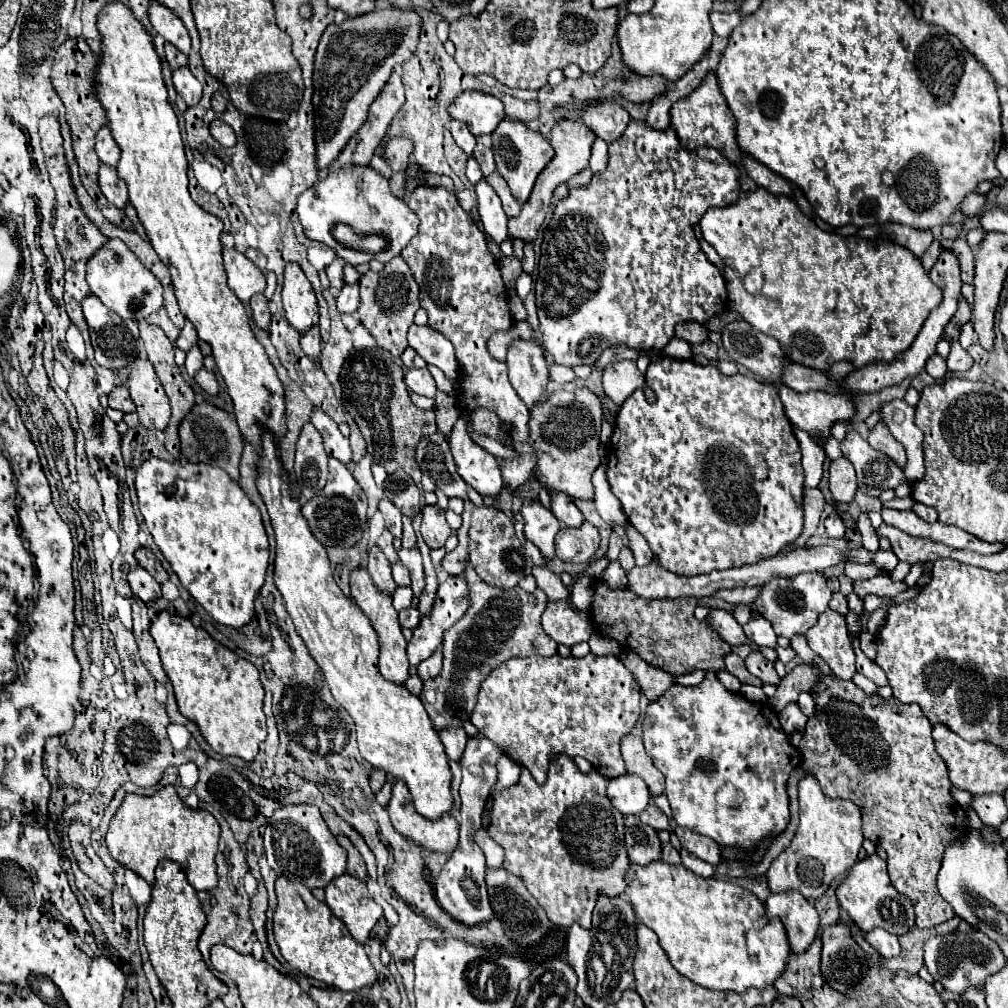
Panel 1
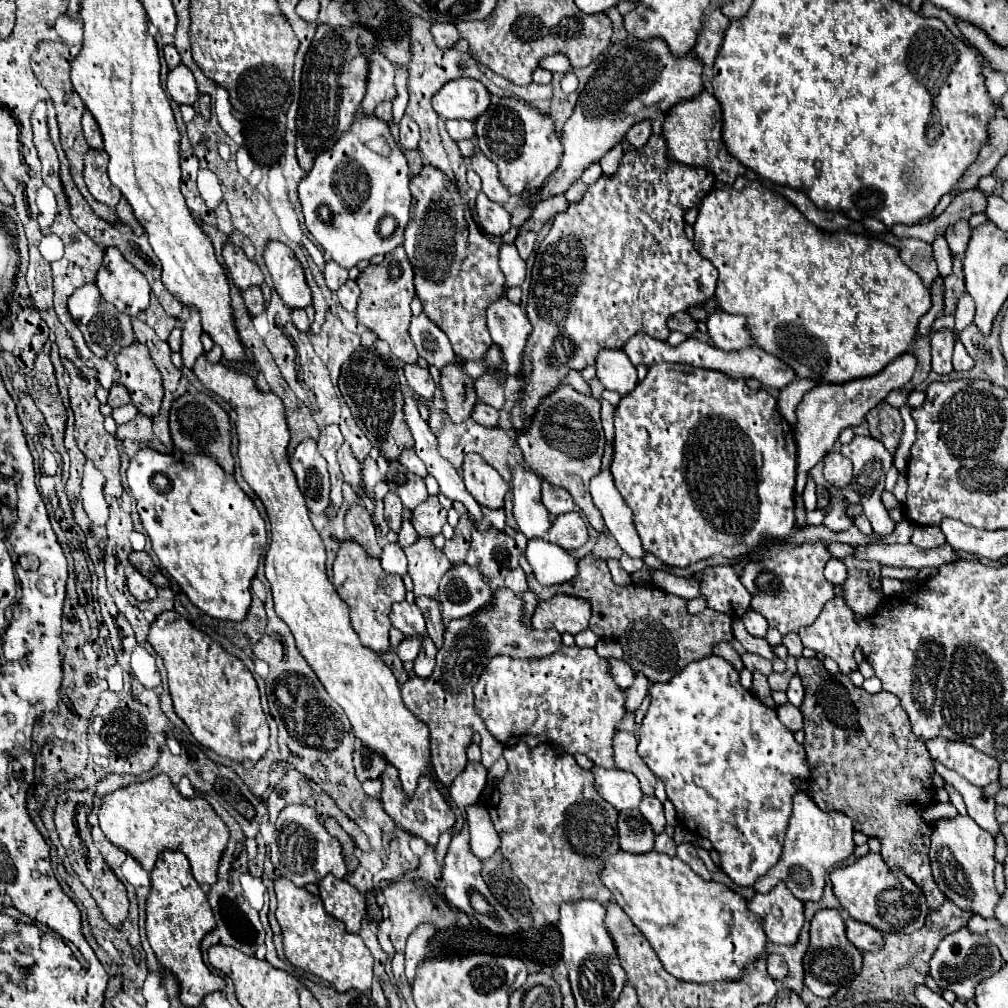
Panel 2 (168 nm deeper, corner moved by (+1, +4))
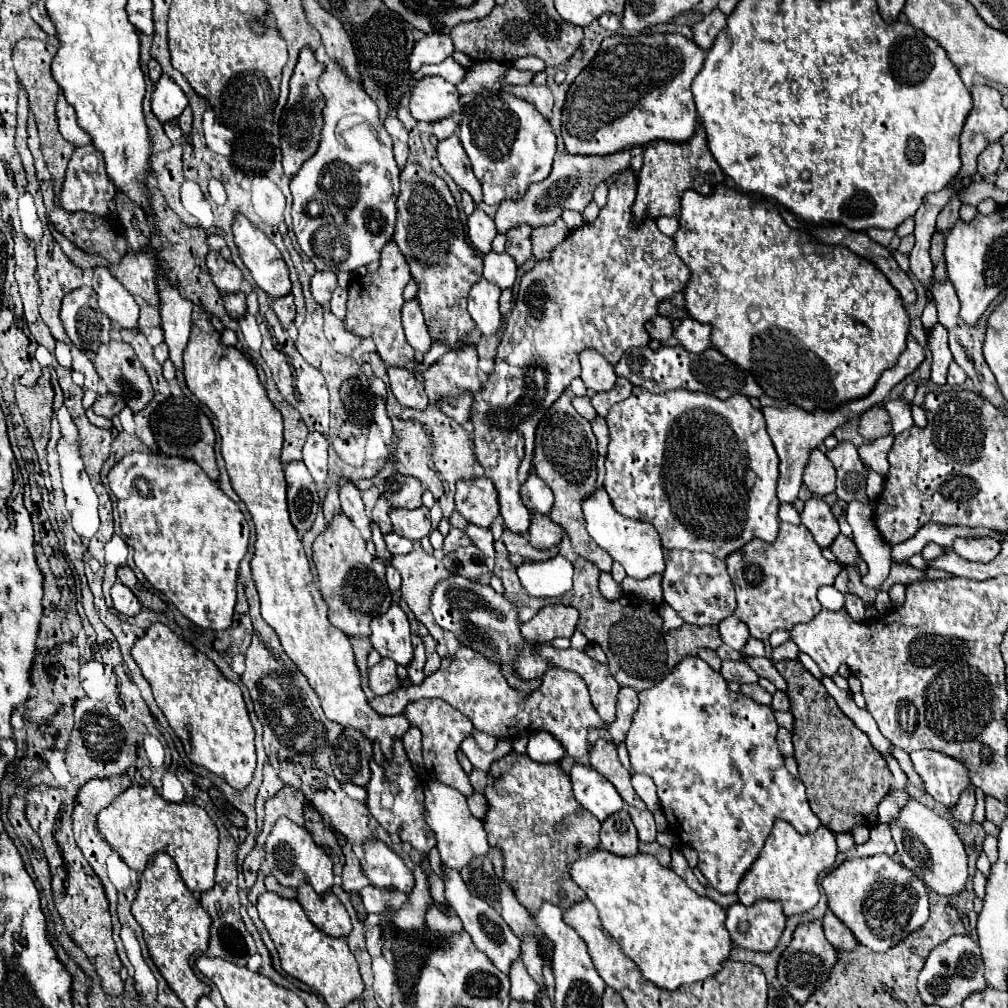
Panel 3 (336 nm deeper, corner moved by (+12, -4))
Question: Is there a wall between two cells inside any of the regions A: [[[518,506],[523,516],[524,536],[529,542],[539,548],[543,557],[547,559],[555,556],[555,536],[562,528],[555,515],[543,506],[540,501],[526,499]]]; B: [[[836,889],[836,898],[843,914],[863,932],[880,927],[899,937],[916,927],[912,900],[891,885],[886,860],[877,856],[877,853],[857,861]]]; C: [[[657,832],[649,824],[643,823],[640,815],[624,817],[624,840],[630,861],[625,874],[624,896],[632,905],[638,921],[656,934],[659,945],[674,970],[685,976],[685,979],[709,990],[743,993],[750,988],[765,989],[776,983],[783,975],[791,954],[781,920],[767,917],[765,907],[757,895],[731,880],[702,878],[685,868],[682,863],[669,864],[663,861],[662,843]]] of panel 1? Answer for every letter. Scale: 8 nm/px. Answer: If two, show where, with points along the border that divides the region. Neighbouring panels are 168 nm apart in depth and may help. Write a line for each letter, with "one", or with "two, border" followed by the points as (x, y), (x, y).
A: one
B: one
C: two, border (660, 859), (654, 859), (645, 865), (630, 863)

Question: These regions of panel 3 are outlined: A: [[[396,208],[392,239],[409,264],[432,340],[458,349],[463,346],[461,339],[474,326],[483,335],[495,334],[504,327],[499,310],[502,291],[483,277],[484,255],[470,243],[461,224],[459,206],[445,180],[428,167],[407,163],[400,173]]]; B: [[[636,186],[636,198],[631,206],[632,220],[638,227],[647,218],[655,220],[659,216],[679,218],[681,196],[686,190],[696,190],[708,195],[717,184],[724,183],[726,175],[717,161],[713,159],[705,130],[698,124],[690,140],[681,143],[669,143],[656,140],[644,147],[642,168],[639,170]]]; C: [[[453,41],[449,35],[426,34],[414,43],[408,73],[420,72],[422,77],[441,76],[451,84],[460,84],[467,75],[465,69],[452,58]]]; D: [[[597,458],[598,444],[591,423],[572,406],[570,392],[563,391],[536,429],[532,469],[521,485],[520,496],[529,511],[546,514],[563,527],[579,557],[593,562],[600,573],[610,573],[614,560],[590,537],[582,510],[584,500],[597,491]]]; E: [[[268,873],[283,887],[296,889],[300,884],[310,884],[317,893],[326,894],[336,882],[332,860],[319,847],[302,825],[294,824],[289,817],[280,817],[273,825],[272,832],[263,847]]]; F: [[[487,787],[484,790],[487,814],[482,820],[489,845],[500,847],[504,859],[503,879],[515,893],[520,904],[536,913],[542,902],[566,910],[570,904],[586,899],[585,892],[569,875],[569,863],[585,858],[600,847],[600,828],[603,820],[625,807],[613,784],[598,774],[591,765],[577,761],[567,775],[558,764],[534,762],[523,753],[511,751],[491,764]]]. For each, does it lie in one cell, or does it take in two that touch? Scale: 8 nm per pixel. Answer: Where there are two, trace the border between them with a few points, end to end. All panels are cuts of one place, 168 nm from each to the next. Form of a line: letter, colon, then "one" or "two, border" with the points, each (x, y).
A: two, border (482, 277), (468, 290), (466, 297), (467, 311), (475, 325)
B: one
C: two, border (451, 57), (446, 57), (439, 62), (425, 63), (419, 70)
D: two, border (532, 469), (536, 471), (552, 492), (553, 502), (548, 515)
E: one
F: two, border (569, 775), (574, 799), (601, 821)

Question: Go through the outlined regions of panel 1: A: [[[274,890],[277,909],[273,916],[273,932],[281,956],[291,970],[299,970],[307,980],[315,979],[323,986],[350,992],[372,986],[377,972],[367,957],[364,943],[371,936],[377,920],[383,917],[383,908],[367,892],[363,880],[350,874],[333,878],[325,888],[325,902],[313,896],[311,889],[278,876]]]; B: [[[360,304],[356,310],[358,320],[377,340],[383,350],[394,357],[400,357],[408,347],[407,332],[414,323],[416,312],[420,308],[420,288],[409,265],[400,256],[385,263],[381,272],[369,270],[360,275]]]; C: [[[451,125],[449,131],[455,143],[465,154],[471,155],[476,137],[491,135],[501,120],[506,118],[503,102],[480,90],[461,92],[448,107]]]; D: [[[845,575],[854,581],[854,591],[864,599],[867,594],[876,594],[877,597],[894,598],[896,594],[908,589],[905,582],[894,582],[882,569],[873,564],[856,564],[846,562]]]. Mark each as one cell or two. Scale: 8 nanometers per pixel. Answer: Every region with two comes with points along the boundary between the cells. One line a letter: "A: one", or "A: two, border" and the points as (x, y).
A: two, border (326, 902), (330, 911), (344, 924), (348, 932), (357, 941), (363, 943)
B: one
C: two, border (453, 119), (455, 118), (463, 122), (475, 137)
D: two, border (884, 573), (868, 578), (853, 580)

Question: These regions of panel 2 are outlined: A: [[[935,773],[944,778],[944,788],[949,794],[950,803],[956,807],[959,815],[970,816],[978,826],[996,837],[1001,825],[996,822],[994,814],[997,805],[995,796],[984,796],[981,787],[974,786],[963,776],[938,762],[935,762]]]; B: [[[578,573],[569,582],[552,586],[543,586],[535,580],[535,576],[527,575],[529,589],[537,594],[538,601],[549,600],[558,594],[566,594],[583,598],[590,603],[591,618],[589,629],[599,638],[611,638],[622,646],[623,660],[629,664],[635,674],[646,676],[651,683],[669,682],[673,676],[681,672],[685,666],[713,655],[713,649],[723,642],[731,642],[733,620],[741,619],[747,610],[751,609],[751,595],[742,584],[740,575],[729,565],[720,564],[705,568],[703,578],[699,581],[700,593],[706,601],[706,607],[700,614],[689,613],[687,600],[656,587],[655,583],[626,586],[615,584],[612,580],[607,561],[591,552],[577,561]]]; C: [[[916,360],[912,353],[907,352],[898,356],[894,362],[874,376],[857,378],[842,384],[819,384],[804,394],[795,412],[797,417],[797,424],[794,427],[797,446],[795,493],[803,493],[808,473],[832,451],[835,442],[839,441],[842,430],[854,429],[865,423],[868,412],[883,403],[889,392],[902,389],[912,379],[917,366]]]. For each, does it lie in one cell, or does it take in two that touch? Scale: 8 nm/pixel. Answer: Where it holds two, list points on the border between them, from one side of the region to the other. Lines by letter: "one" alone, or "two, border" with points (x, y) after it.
A: two, border (945, 781), (959, 793), (965, 803), (968, 814)
B: two, border (708, 607), (722, 611), (733, 619)
C: one

